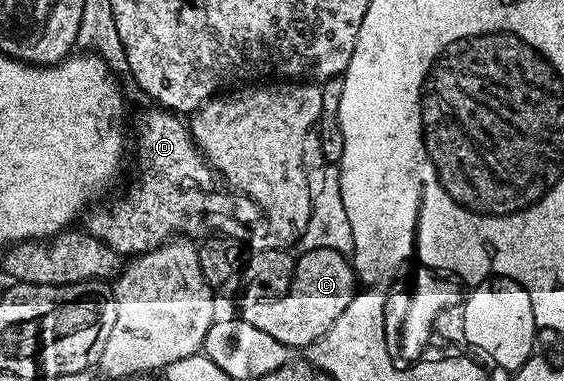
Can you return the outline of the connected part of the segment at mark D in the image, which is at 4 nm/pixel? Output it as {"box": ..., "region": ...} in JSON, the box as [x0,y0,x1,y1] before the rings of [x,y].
{"box":[84,106,215,258],"region":[[[160,106],[150,109],[137,120],[137,164],[141,167],[137,185],[126,196],[102,208],[94,207],[84,217],[84,231],[101,239],[121,258],[155,250],[178,234],[193,234],[189,232],[200,226],[201,218],[203,222],[205,195],[215,181],[215,173],[193,141],[186,121]]]}

